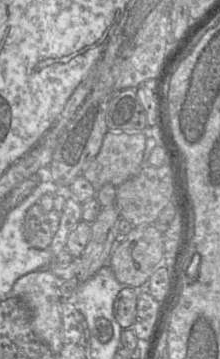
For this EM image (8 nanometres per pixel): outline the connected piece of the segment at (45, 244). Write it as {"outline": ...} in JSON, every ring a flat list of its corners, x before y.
{"outline":[[39,203,33,204,26,212,24,236,28,244,36,249,48,249,51,245,53,238,48,212]]}

